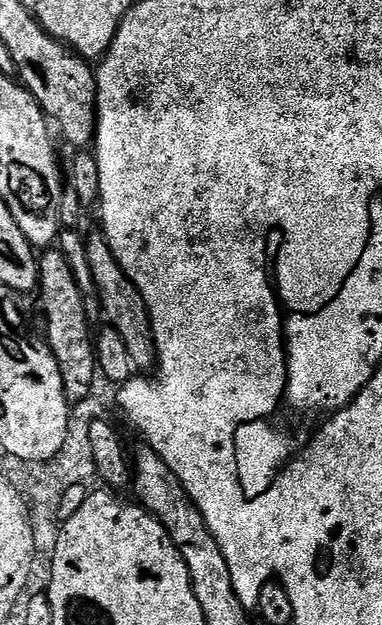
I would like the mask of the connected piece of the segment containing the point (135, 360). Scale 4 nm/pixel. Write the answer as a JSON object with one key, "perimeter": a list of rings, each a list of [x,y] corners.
{"perimeter":[[[103,231],[87,233],[85,250],[90,264],[90,274],[100,299],[100,311],[106,324],[118,332],[125,343],[131,367],[136,370],[150,370],[155,367],[156,344],[152,341],[152,320],[148,317],[148,307],[134,282],[122,270],[118,258],[110,250]]]}

